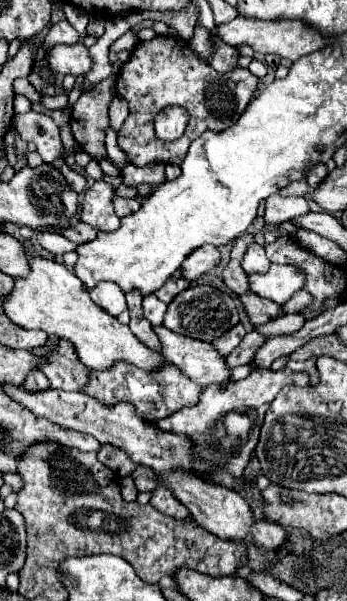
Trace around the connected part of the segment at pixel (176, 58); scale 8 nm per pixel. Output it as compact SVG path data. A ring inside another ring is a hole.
M167 34L137 42L115 80L115 96L125 98L131 110L129 118L119 130L117 144L125 152L127 162L133 166L145 166L155 160L181 164L189 144L205 130L221 132L239 120L251 102L257 84L259 78L255 78L247 68L233 68L225 74L213 70L181 36ZM165 106L181 106L189 112L189 124L183 136L173 142L163 142L153 132L155 114Z

